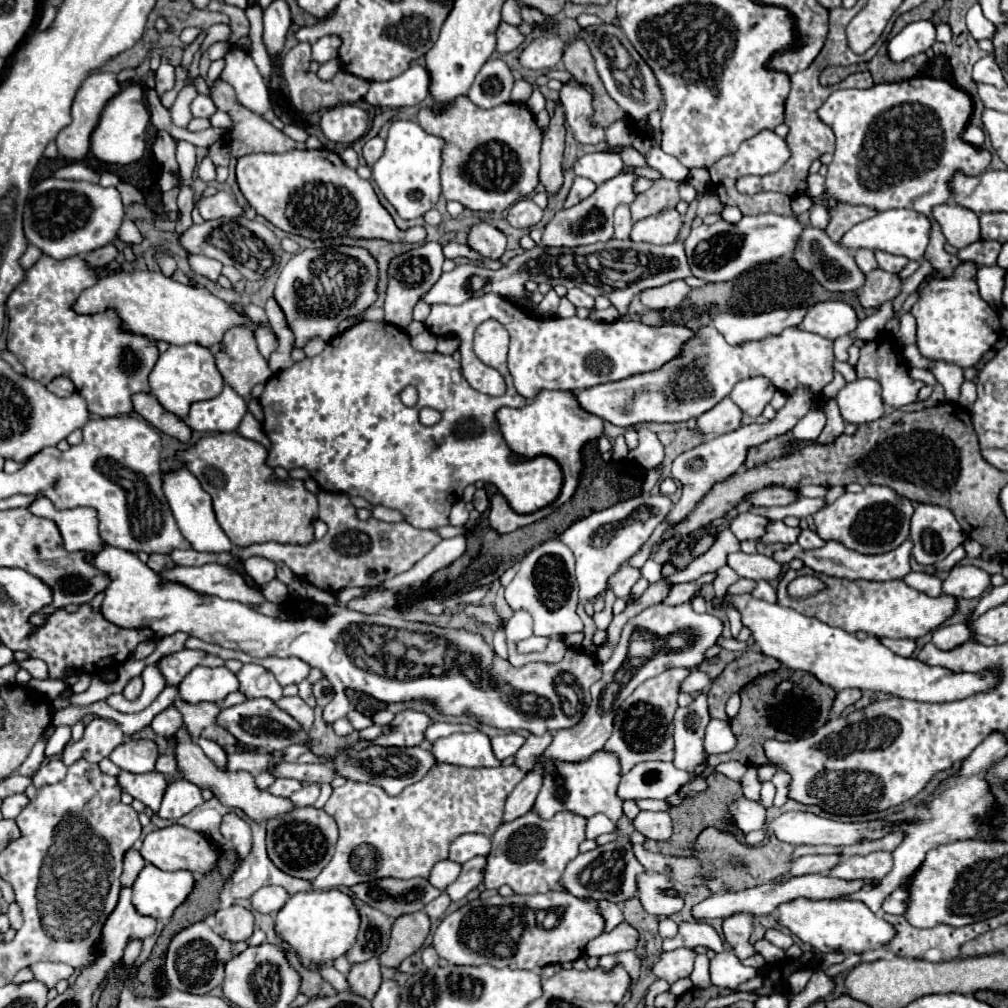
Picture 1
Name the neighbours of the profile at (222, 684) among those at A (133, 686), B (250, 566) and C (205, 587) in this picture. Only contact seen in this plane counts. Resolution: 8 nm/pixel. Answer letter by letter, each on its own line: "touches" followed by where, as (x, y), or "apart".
A: apart
B: apart
C: apart

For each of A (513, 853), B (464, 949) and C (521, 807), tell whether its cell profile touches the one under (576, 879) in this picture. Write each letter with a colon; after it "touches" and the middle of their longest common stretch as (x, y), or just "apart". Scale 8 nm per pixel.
A: touches (564, 869)
B: touches (580, 896)
C: apart

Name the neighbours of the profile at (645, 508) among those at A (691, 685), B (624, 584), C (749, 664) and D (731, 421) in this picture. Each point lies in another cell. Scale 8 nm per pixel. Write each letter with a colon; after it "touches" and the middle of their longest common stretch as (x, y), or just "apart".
A: apart
B: touches (613, 574)
C: apart
D: apart

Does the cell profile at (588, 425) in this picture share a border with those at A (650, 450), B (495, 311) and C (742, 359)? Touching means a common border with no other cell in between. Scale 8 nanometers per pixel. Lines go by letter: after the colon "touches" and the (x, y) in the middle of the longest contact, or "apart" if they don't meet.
A: apart
B: touches (550, 390)
C: touches (585, 410)

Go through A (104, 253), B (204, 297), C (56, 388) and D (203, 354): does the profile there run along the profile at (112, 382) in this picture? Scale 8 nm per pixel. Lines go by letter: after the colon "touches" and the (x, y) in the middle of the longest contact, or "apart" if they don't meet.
A: touches (93, 265)
B: touches (107, 308)
C: touches (65, 377)
D: touches (151, 371)

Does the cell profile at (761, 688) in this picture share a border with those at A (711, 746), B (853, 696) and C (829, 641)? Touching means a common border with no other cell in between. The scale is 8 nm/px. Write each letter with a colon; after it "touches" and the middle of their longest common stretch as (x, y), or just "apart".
A: touches (730, 749)
B: touches (833, 703)
C: touches (813, 675)

